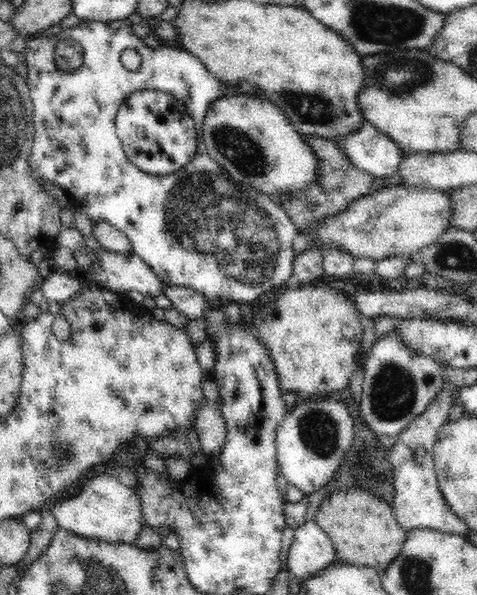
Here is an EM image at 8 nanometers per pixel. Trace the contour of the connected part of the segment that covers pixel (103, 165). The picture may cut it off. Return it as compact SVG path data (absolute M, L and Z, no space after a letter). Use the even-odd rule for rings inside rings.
M115 20L115 21L80 21L75 27L69 29L60 30L57 34L53 36L46 36L43 33L34 35L26 39L25 47L25 58L26 66L28 67L28 77L27 83L30 89L30 98L33 104L33 117L34 117L34 143L29 155L29 171L35 177L45 177L47 181L59 185L61 189L67 189L71 193L72 202L77 206L81 207L83 212L91 218L93 223L105 220L109 222L117 231L125 233L129 236L129 241L132 245L131 253L140 257L152 270L156 273L156 276L164 282L167 286L177 286L177 287L187 287L189 289L194 289L203 295L206 295L207 299L212 299L214 297L225 297L225 299L232 300L233 302L240 303L251 303L256 299L259 299L261 295L269 293L271 289L279 289L281 285L285 285L287 280L291 275L293 275L293 265L295 254L293 250L293 237L297 235L297 226L293 223L293 220L287 215L279 203L275 200L269 199L269 196L265 196L263 193L259 193L257 189L254 189L249 183L242 183L242 181L237 181L231 177L231 174L227 170L223 169L217 161L215 161L206 149L202 136L202 123L205 114L208 111L208 107L220 97L229 95L229 86L213 77L212 73L199 61L199 58L193 56L187 50L179 46L175 47L164 47L159 46L156 49L151 49L147 47L143 42L144 37L135 36L131 32L131 23L127 20ZM63 39L73 39L83 48L83 63L79 69L75 71L61 71L57 69L54 64L56 43L62 41ZM126 49L134 49L141 55L141 65L136 71L131 71L123 66L121 63L121 54ZM143 90L155 90L164 91L165 93L170 93L174 95L177 99L181 100L185 107L188 109L189 115L193 118L194 124L197 128L197 151L194 159L188 163L189 167L187 169L181 169L177 173L171 173L171 175L149 175L149 173L143 173L139 169L129 169L129 159L125 155L125 150L121 147L121 141L115 133L115 115L117 115L120 105L135 91Z

